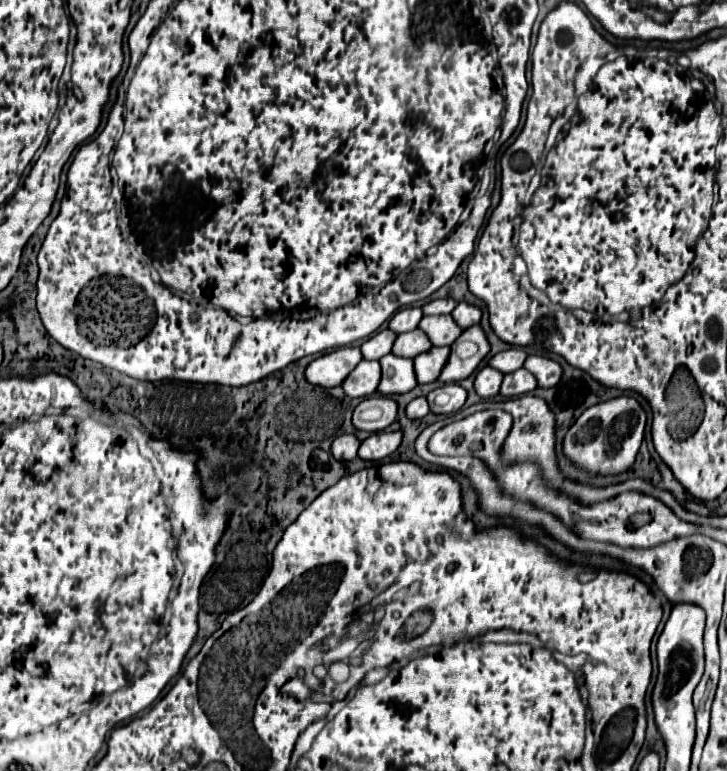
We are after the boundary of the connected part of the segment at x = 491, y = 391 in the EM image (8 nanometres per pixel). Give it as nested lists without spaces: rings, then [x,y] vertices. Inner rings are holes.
[[[482,368],[474,380],[474,390],[480,398],[492,398],[498,394],[498,388],[502,384],[502,372],[496,372],[494,368]]]

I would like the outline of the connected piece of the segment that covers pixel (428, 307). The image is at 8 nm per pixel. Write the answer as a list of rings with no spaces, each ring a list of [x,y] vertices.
[[[444,298],[444,300],[432,300],[428,304],[422,306],[424,316],[434,316],[434,314],[450,314],[456,308],[456,302],[452,298]]]

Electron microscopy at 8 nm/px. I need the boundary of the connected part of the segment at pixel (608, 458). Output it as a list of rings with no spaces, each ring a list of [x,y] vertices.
[[[622,396],[596,406],[590,406],[582,416],[568,428],[562,440],[562,454],[578,468],[590,474],[616,476],[628,472],[640,450],[646,428],[646,414],[638,400]]]

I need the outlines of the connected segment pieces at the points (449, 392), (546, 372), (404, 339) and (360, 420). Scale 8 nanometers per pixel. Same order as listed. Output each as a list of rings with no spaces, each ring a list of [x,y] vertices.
[[[444,384],[436,390],[432,390],[428,396],[428,406],[430,406],[430,412],[432,414],[442,414],[442,416],[448,416],[448,414],[454,414],[458,412],[462,406],[464,406],[464,400],[466,400],[466,390],[458,384]]]
[[[530,354],[526,358],[524,368],[534,374],[540,388],[552,388],[554,384],[558,384],[560,374],[562,374],[562,368],[558,362],[552,362],[552,360],[536,356],[536,354]]]
[[[420,328],[406,332],[406,334],[398,334],[394,346],[392,346],[392,354],[400,356],[400,358],[414,358],[426,350],[430,350],[432,344],[430,340],[424,336],[424,332]]]
[[[372,396],[372,398],[364,398],[354,408],[352,424],[356,430],[382,432],[396,420],[396,414],[398,414],[398,406],[394,400],[384,396]]]

